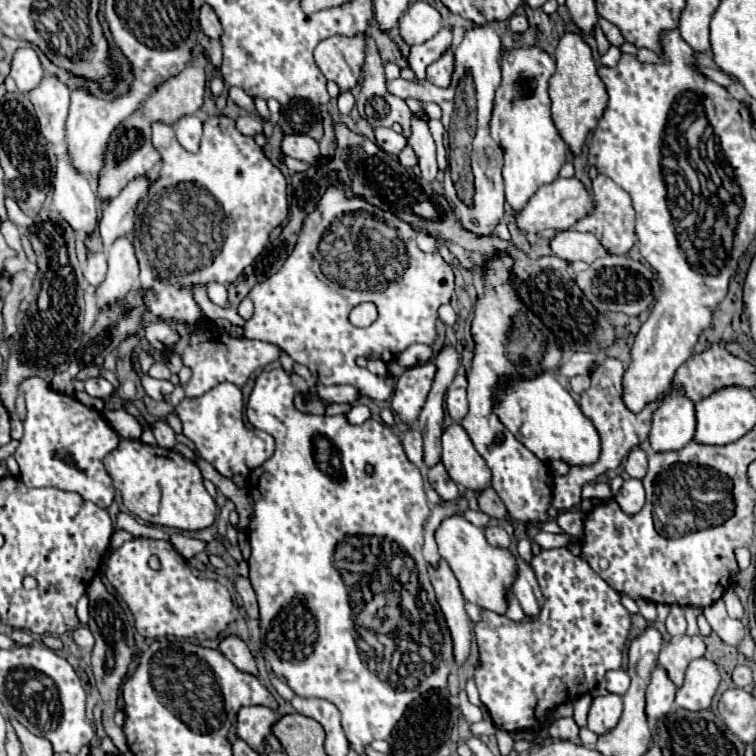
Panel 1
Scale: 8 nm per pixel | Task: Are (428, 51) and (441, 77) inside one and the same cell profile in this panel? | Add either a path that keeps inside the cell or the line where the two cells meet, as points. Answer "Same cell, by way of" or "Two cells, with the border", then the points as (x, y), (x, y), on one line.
Two cells, with the border (426, 79), (427, 68), (433, 62), (435, 62), (435, 60), (439, 58), (439, 56), (443, 54), (443, 52), (447, 50), (448, 47), (451, 47)

